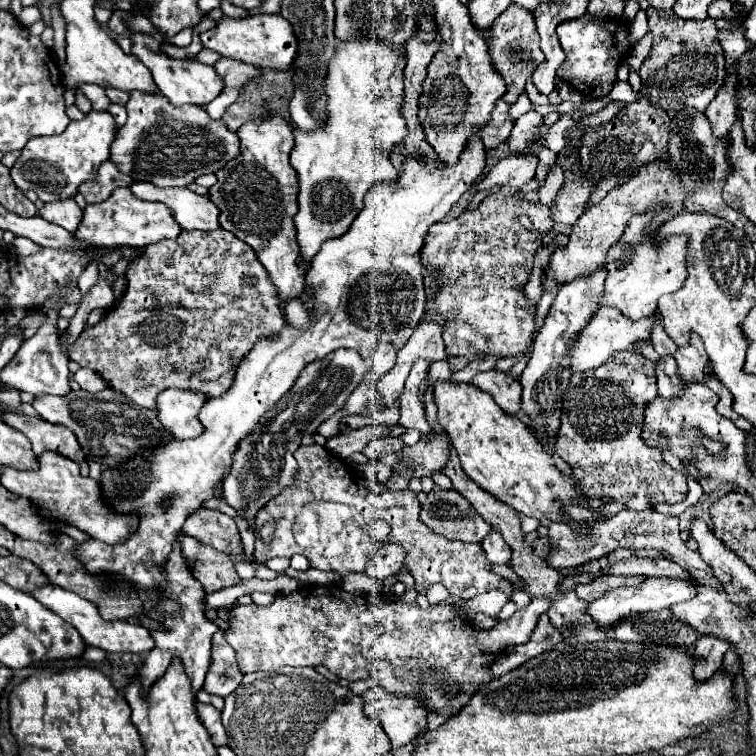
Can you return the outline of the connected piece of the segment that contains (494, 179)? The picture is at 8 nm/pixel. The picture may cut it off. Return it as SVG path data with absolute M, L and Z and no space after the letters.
M510 155L502 161L498 161L490 173L478 183L478 191L490 189L494 185L510 185L510 187L522 187L528 183L536 173L538 159L536 155Z

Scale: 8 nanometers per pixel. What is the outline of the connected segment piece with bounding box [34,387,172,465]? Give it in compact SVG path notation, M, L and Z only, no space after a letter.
M108 387L100 393L88 391L72 391L64 397L56 395L40 395L34 401L34 409L42 415L42 419L64 425L76 433L80 447L88 461L116 465L120 459L128 459L128 455L136 455L136 451L148 451L148 447L160 447L160 443L168 443L172 435L160 427L160 419L156 419L156 411L144 409L132 403L124 393Z

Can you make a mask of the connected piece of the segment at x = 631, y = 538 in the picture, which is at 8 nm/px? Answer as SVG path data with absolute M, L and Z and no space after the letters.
M654 509L646 511L620 511L618 515L596 523L594 527L580 529L574 533L566 523L550 523L548 525L548 537L550 537L550 547L552 553L548 553L546 561L554 569L564 569L564 567L576 567L588 559L598 559L604 557L606 553L614 549L662 549L670 553L670 559L678 565L682 565L690 575L700 581L700 585L706 585L710 589L722 591L720 581L714 577L712 569L702 561L702 557L696 551L690 551L686 543L680 539L680 519L672 515L662 515Z

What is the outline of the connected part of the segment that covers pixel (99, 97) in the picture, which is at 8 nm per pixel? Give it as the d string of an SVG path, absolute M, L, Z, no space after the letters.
M82 83L82 85L78 85L78 89L90 99L90 103L92 103L94 109L108 109L110 99L106 97L106 91L102 87L90 85L90 83Z

